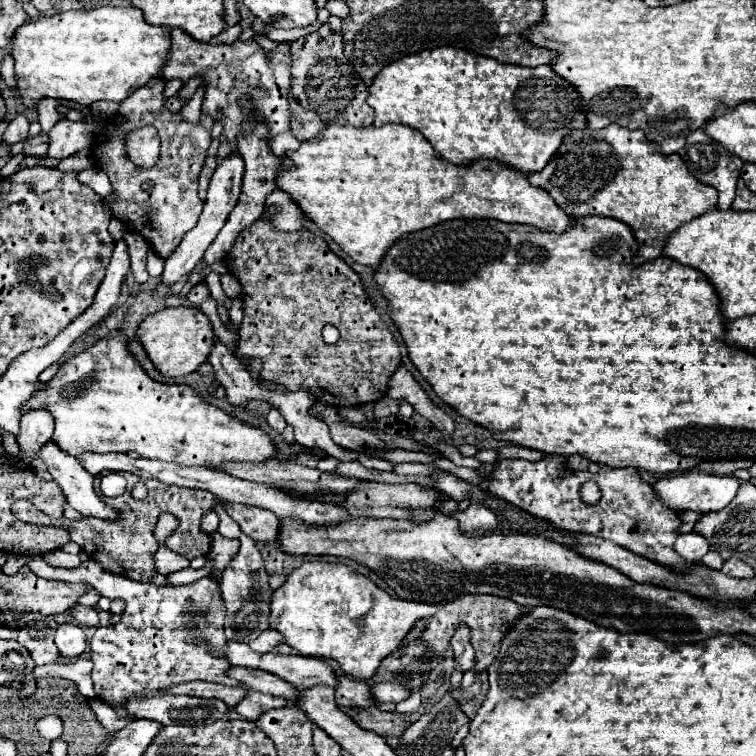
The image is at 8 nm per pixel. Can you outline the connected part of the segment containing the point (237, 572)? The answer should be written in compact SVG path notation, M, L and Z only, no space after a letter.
M241 536L241 548L233 556L233 560L227 564L227 568L221 572L221 592L227 606L227 618L225 618L225 636L229 640L239 642L251 642L255 640L263 630L269 628L269 606L273 588L269 586L269 574L265 570L265 562L261 558L261 552L257 550L255 540L249 536Z

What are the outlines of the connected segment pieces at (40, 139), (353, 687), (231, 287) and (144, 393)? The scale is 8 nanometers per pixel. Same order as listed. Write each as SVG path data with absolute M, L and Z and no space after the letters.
M37 134L35 138L31 138L25 146L23 146L23 154L31 154L31 156L45 157L47 155L47 134Z
M347 676L339 678L339 688L335 690L335 698L339 706L349 706L349 708L369 708L377 704L371 696L369 684Z
M225 274L225 276L221 276L221 286L223 286L223 290L225 290L225 294L227 294L229 298L239 296L241 290L243 290L241 282L239 282L233 274Z
M113 330L87 350L69 358L59 368L55 378L47 382L47 390L37 390L35 394L41 394L51 414L55 414L53 440L61 450L69 452L75 458L79 458L81 452L87 450L99 454L137 452L137 456L149 460L163 460L179 466L207 466L219 470L219 466L227 462L263 464L275 460L279 454L265 430L241 422L237 416L225 414L221 408L205 402L191 386L155 382L129 352L129 338L121 330Z

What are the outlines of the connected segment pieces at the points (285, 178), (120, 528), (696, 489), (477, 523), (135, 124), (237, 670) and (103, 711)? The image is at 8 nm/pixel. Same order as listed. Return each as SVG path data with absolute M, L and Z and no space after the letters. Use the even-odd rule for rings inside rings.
M401 124L361 130L327 126L317 138L289 152L285 166L287 170L275 178L275 184L289 192L305 216L329 234L343 252L373 268L383 262L391 244L403 234L447 220L495 218L557 234L573 228L577 220L563 212L547 190L533 186L527 174L495 160L475 160L467 166L445 162L419 130ZM289 160L295 168L289 168Z
M123 472L121 476L127 480L125 494L117 496L117 498L101 496L101 500L107 506L111 506L113 510L119 512L117 520L101 520L101 518L93 518L93 516L83 516L81 520L59 518L59 520L51 520L51 526L65 528L71 534L71 540L83 548L87 558L99 562L103 566L103 570L107 570L111 574L127 576L135 582L153 582L153 576L157 576L155 552L157 552L159 544L153 538L153 530L155 530L159 514L163 514L163 512L177 516L181 522L181 528L177 528L175 534L171 534L165 540L165 546L169 550L177 552L189 560L193 560L197 556L205 556L209 552L211 536L201 530L201 520L207 512L211 512L215 508L217 498L211 492L195 490L195 488L181 488L181 486L165 486L163 482L151 478L151 480L145 480L145 486L149 492L147 498L135 500L131 496L131 490L139 482L139 476L129 474L129 472Z
M685 472L673 478L661 478L653 484L653 490L657 498L663 502L663 506L683 512L683 510L695 510L695 512L713 512L725 508L737 494L739 490L739 480L733 476L713 476L713 474L703 474L703 472Z
M471 504L465 512L461 514L453 514L457 520L459 520L459 528L463 532L473 532L473 530L479 530L479 528L495 528L499 526L499 520L497 520L497 514L493 514L487 506L483 504Z
M155 80L155 84L145 84L137 88L119 106L119 116L125 120L123 126L109 122L99 136L95 136L91 154L95 164L109 176L115 196L105 198L113 216L123 220L127 230L157 230L151 232L151 244L155 252L167 260L171 252L179 246L179 240L187 230L195 226L199 212L203 210L203 200L197 196L197 178L205 164L207 148L211 144L211 134L199 124L193 126L185 122L179 114L163 108L163 86L165 80ZM153 124L161 138L161 154L153 168L137 168L125 156L123 138L127 132Z
M233 666L233 668L229 668L227 674L235 680L239 680L249 690L257 690L257 692L271 694L271 696L281 696L293 704L295 704L295 700L299 700L299 690L271 672L263 672L257 668L245 668L245 666Z
M91 700L89 702L89 706L91 706L91 710L95 712L95 716L97 716L97 720L109 730L109 732L113 732L113 730L121 730L121 728L125 728L131 719L128 717L125 718L115 718L115 714L113 714L113 710L107 706L107 704L103 704L101 700Z

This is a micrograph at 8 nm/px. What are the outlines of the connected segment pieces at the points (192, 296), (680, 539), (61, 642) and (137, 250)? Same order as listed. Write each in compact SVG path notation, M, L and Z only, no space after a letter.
M197 284L197 286L193 286L193 288L189 290L187 298L189 298L189 302L193 302L193 304L203 304L205 300L211 298L211 292L209 292L209 288L207 288L205 284Z
M697 532L679 534L673 548L687 562L701 562L701 558L709 552L707 540L701 534L697 534Z
M59 624L57 626L57 634L55 634L55 644L61 652L61 656L81 656L87 648L87 636L83 632L81 626L77 624Z
M125 232L123 240L129 246L129 256L131 256L131 272L139 284L147 282L149 274L145 270L145 260L147 260L147 242L143 236L137 232Z

